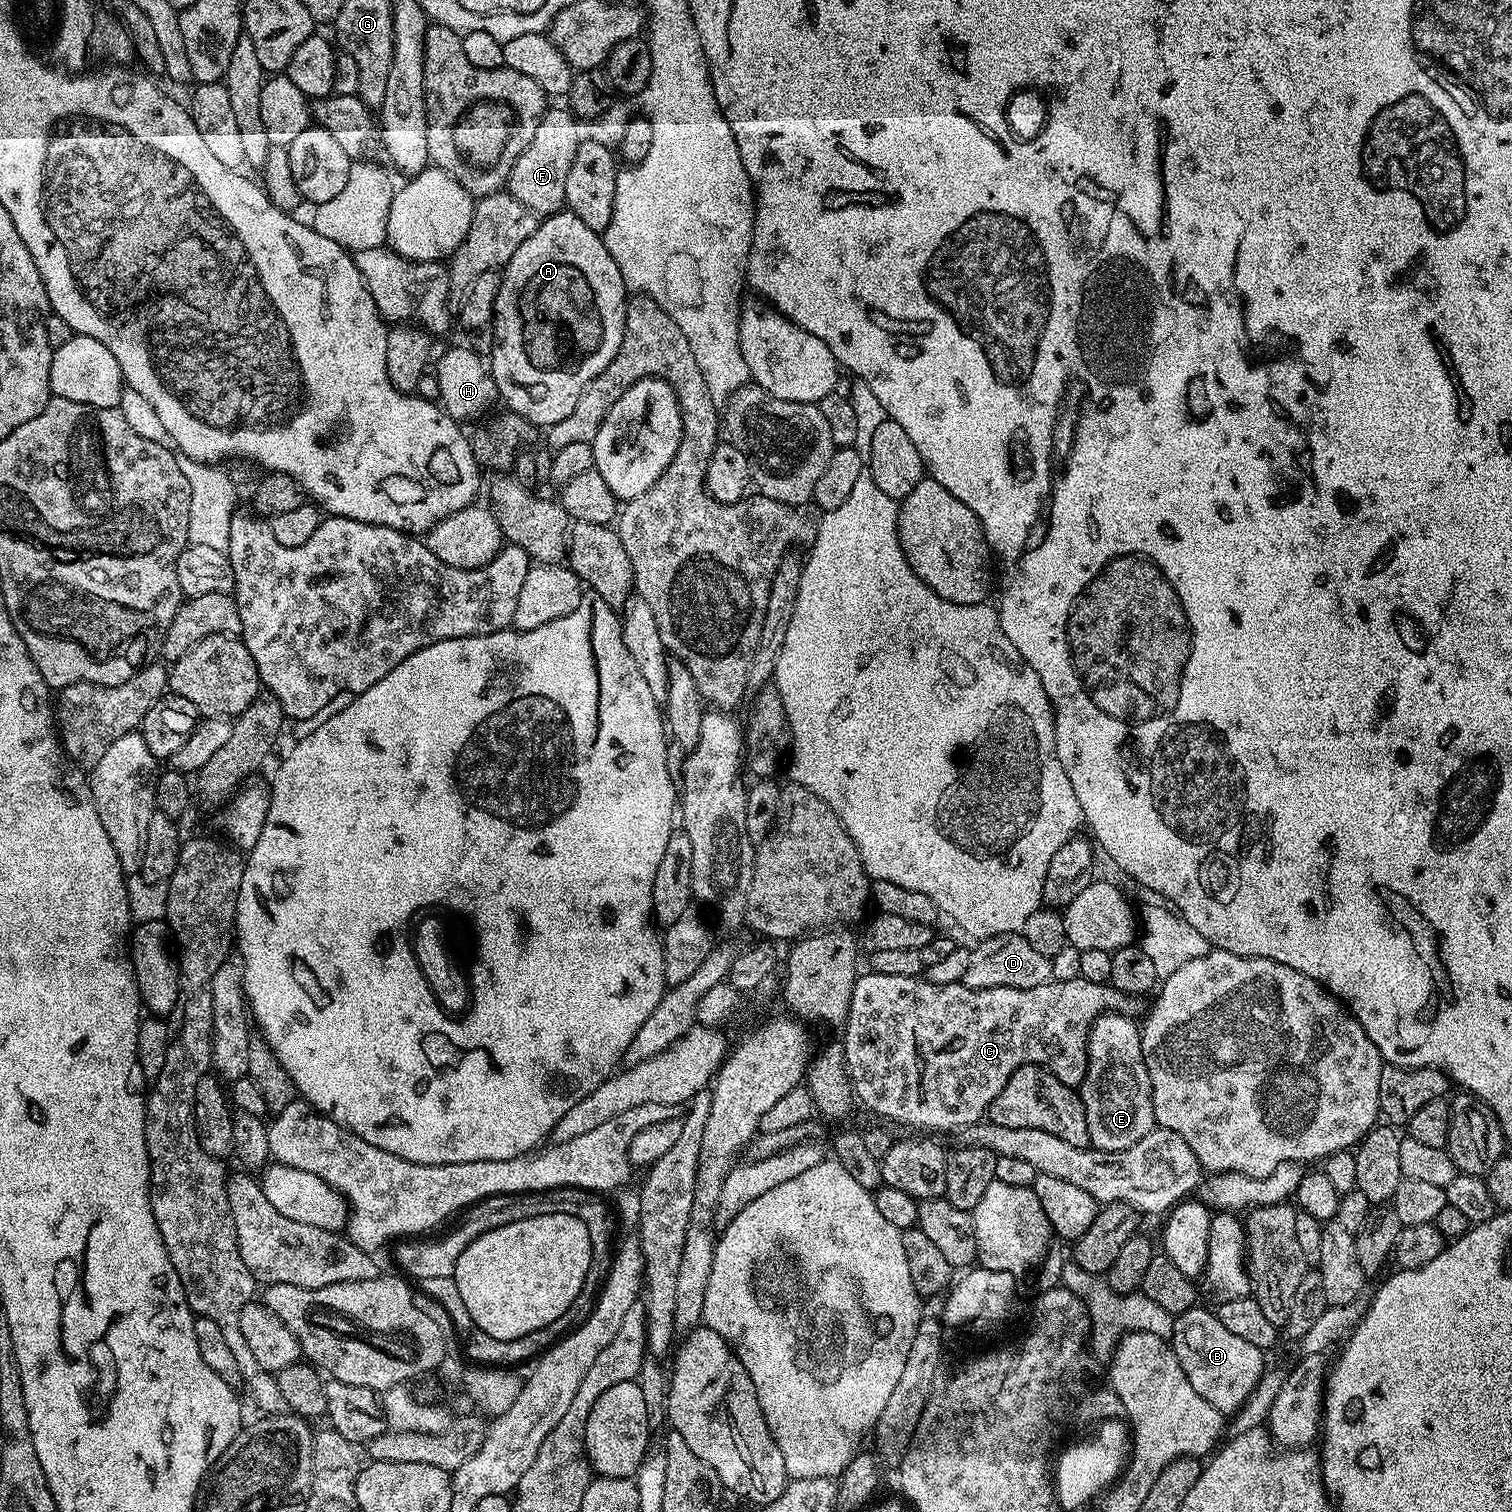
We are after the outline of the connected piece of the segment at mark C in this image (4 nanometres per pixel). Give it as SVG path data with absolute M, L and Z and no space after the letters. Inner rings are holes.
M868 970L866 974L857 975L856 984L852 988L852 997L848 1007L848 1017L842 1022L844 1028L844 1063L848 1066L848 1077L852 1079L852 1090L857 1101L860 1100L872 1112L885 1116L888 1120L894 1120L898 1124L905 1124L908 1128L929 1128L932 1132L952 1132L963 1130L971 1124L979 1124L985 1119L990 1102L1002 1094L1010 1074L1027 1064L1038 1064L1045 1068L1058 1082L1062 1082L1067 1088L1079 1089L1084 1080L1084 1069L1088 1066L1088 1029L1093 1022L1103 1016L1105 1012L1131 1013L1133 1001L1123 992L1112 987L1111 984L1099 984L1098 982L1086 982L1082 979L1072 981L1047 980L1042 986L1030 986L1029 988L968 988L963 984L935 984L926 978L914 976L891 976L890 974L878 974Z

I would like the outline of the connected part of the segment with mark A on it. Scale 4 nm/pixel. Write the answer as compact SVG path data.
M561 210L543 217L540 224L514 250L514 258L502 269L496 299L494 343L490 371L497 384L499 399L535 426L551 426L562 422L586 386L618 354L626 322L626 289L614 258L604 245L604 237L590 230L582 218Z

